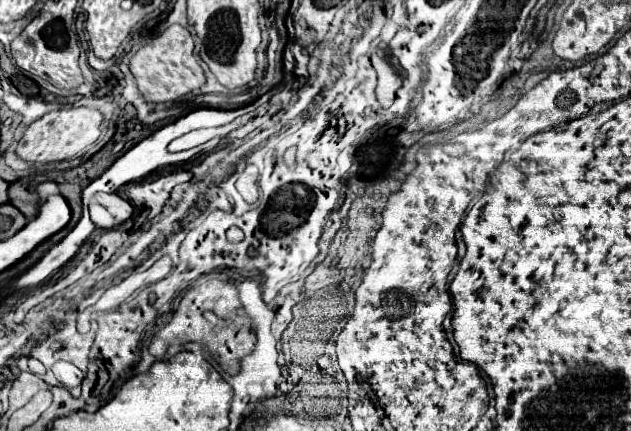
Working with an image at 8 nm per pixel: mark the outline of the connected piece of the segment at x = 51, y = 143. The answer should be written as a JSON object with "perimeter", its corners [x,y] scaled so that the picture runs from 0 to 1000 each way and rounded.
{"perimeter":[[[105,248],[95,258],[73,262],[70,271],[44,290],[38,318],[29,327],[25,355],[38,374],[57,374],[57,378],[82,378],[124,364],[143,332],[149,332],[158,318],[158,285],[162,285],[162,262],[143,248]]]}

